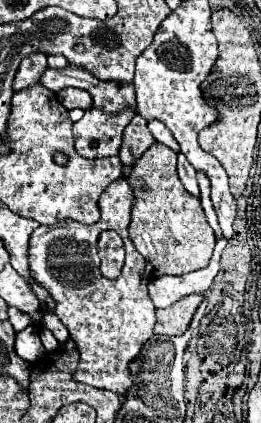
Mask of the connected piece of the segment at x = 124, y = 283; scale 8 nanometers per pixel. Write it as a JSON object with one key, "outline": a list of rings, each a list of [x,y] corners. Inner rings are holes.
{"outline":[[[125,178],[115,180],[99,198],[101,220],[97,224],[87,226],[67,220],[55,226],[39,226],[29,238],[27,252],[31,278],[35,278],[35,282],[39,282],[39,286],[51,294],[55,314],[67,326],[69,336],[81,354],[79,366],[73,374],[75,382],[115,392],[123,396],[123,400],[133,386],[129,364],[139,356],[143,344],[155,334],[155,306],[147,292],[151,276],[145,272],[145,258],[135,250],[127,234],[127,226],[131,222],[131,204],[131,186]],[[103,230],[117,230],[125,242],[125,266],[117,280],[109,280],[99,272],[97,240]],[[63,240],[75,244],[63,244]]]}

